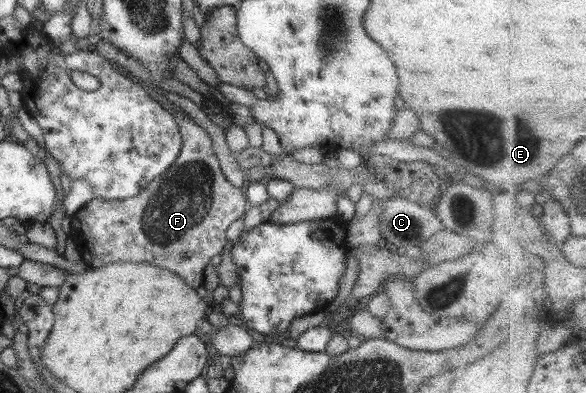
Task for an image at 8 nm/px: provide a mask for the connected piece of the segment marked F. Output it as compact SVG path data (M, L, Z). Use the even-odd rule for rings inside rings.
M172 112L176 120L182 145L178 157L168 169L155 177L138 195L128 199L102 200L92 198L71 216L71 230L67 234L72 239L81 262L96 269L110 263L134 261L148 263L154 267L175 273L190 289L196 289L204 284L203 271L210 258L222 253L227 241L226 228L244 216L249 207L246 197L240 188L234 187L225 180L219 168L219 163L213 152L212 142L207 131L192 123L186 115Z

